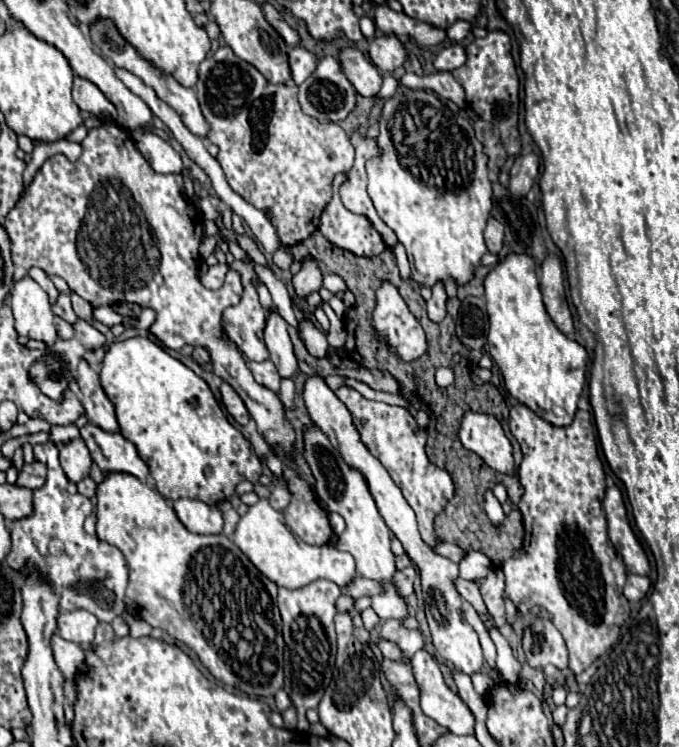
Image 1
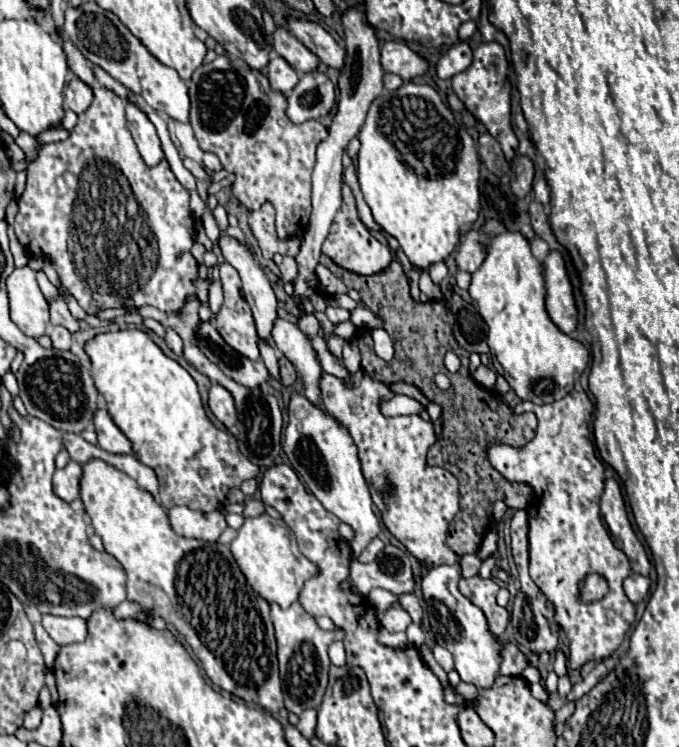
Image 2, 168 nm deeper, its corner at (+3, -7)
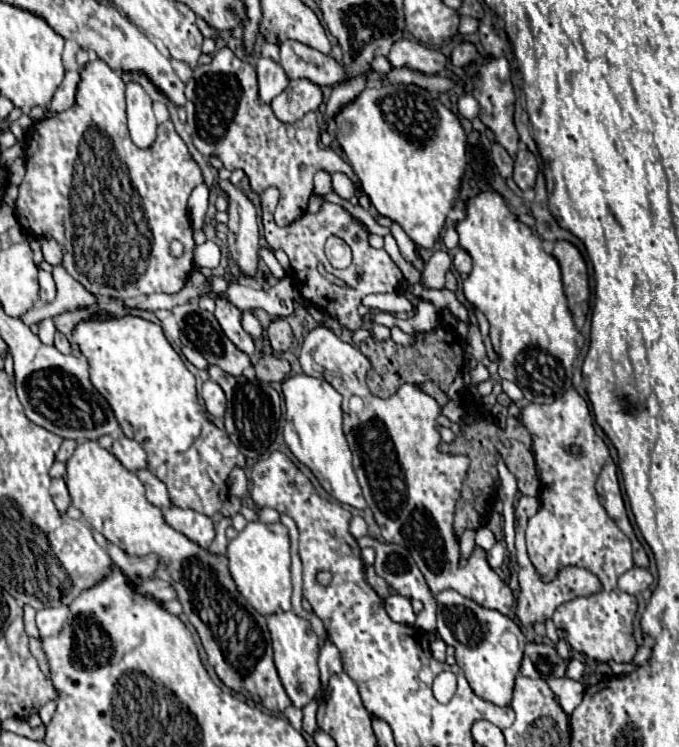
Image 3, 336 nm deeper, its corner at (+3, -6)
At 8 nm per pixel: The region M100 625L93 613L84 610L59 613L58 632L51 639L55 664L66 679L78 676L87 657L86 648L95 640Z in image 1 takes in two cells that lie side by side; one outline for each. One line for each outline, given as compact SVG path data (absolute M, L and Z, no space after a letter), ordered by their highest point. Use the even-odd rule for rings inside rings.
M84 610L59 613L58 634L67 641L73 641L87 648L95 640L96 629L100 625L93 613Z
M58 633L54 634L51 639L51 645L55 657L55 664L66 679L74 679L78 676L79 670L82 669L87 657L86 648L73 641L67 641L60 637Z

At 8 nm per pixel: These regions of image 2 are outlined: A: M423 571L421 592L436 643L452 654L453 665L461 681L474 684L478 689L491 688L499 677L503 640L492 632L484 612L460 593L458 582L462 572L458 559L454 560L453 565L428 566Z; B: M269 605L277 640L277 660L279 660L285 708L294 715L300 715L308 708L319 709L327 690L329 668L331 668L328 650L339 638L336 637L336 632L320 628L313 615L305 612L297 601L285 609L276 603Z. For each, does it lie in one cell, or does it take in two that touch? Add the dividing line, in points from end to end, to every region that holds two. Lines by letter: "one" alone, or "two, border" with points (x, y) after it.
A: one
B: one

